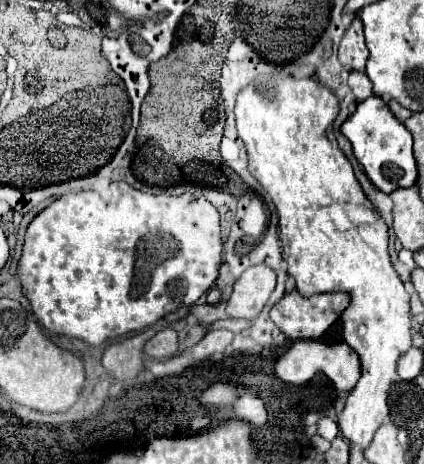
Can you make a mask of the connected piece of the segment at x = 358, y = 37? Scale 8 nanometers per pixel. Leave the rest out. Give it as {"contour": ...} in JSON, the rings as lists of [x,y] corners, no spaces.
{"contour":[[[356,17],[352,21],[352,25],[348,27],[342,43],[340,43],[338,59],[344,67],[348,67],[352,71],[354,69],[364,71],[366,57],[368,57],[368,49],[366,49],[366,43],[364,43],[364,25],[362,25],[362,19]]]}

